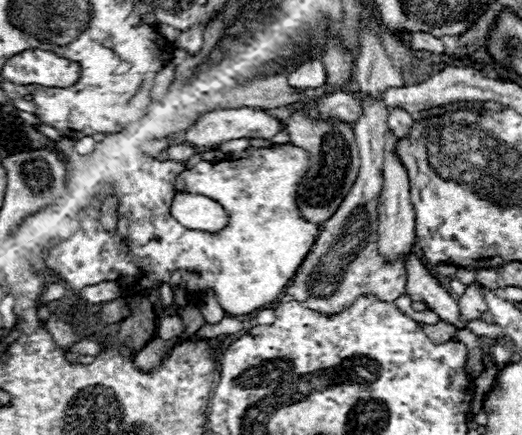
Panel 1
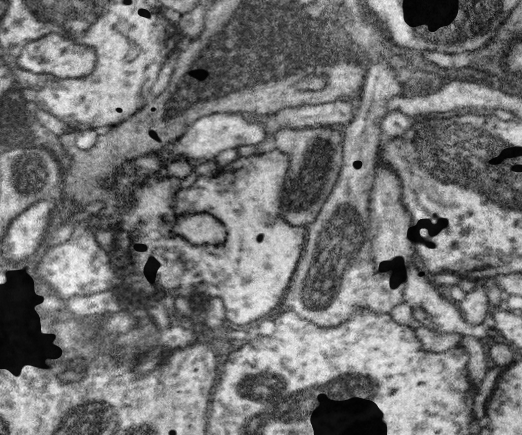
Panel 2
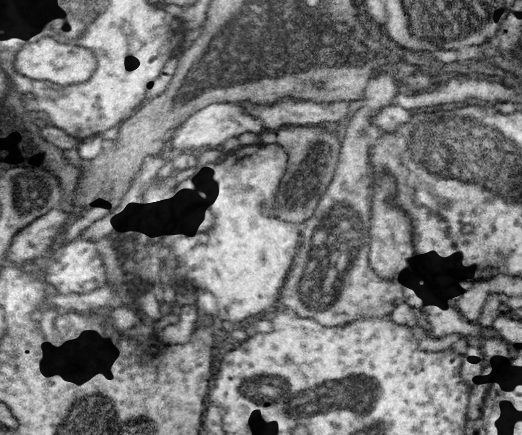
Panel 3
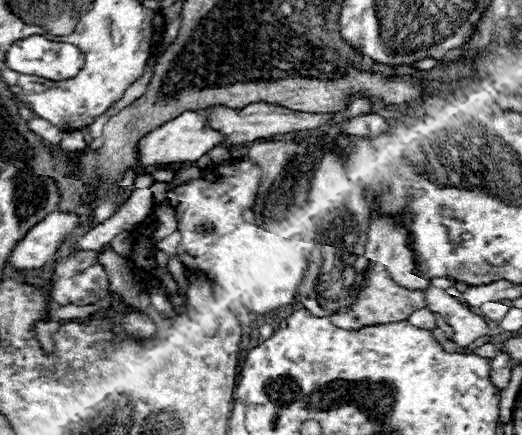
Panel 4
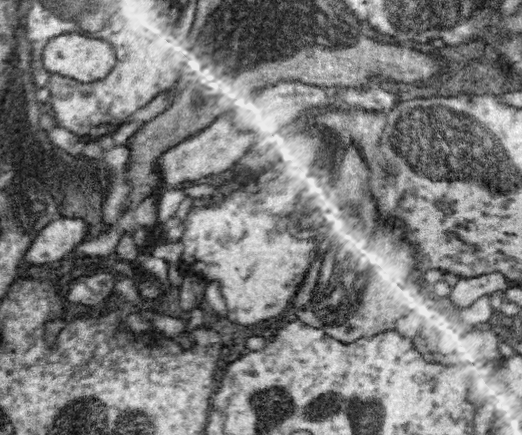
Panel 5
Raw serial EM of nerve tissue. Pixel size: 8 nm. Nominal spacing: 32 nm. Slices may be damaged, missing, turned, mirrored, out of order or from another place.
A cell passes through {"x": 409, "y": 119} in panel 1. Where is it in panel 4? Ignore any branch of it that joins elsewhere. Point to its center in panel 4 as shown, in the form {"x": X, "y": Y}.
{"x": 368, "y": 126}

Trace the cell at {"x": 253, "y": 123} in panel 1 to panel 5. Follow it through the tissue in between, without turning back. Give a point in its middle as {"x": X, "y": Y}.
{"x": 213, "y": 152}

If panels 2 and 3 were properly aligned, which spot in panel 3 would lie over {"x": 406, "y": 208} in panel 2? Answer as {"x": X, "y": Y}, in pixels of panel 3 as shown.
{"x": 406, "y": 205}

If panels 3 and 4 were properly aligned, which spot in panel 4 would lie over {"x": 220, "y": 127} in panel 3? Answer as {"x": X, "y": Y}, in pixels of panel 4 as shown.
{"x": 193, "y": 140}

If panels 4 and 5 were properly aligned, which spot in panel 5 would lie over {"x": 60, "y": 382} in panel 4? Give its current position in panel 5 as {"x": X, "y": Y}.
{"x": 57, "y": 379}

